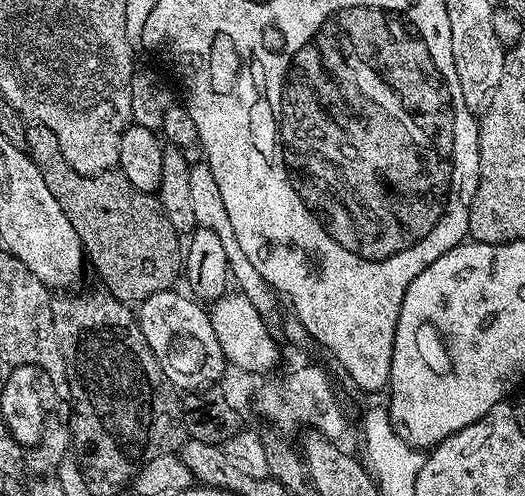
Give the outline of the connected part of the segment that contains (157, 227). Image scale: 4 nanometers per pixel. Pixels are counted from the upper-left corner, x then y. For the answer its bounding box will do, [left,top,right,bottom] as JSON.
[23,123,183,305]

